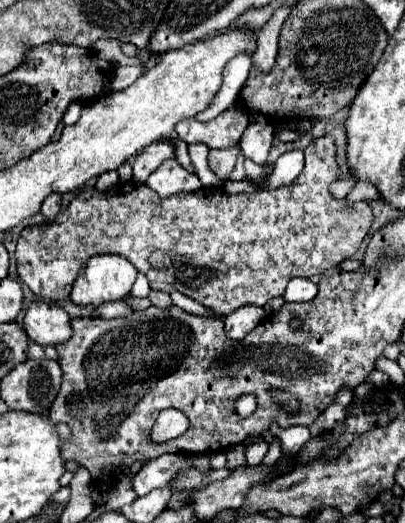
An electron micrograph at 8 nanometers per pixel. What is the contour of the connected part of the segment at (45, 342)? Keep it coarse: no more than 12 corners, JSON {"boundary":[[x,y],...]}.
{"boundary":[[32,302],[22,328],[40,346],[72,336],[72,318],[60,306]]}

